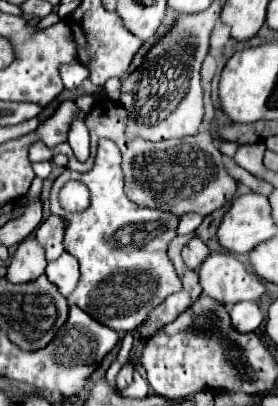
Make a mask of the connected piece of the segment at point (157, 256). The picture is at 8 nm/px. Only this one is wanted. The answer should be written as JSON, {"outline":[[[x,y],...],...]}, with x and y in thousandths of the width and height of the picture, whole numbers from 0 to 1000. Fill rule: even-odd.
{"outline":[[[356,342],[342,406],[313,426],[263,426],[234,416],[191,451],[183,466],[183,525],[219,530],[248,544],[248,559],[234,569],[234,618],[277,633],[284,663],[291,663],[291,692],[277,697],[270,717],[248,727],[248,751],[291,756],[306,771],[335,776],[356,796],[399,805],[421,820],[471,815],[500,805],[500,796],[550,766],[565,751],[579,751],[608,727],[651,717],[651,692],[622,667],[622,653],[601,633],[601,603],[629,584],[637,544],[644,534],[615,530],[608,520],[572,515],[522,515],[493,510],[478,495],[457,490],[442,470],[442,426],[435,426],[435,377],[392,342]],[[241,446],[299,446],[327,475],[327,500],[306,520],[248,525],[212,500],[212,470]]]}

